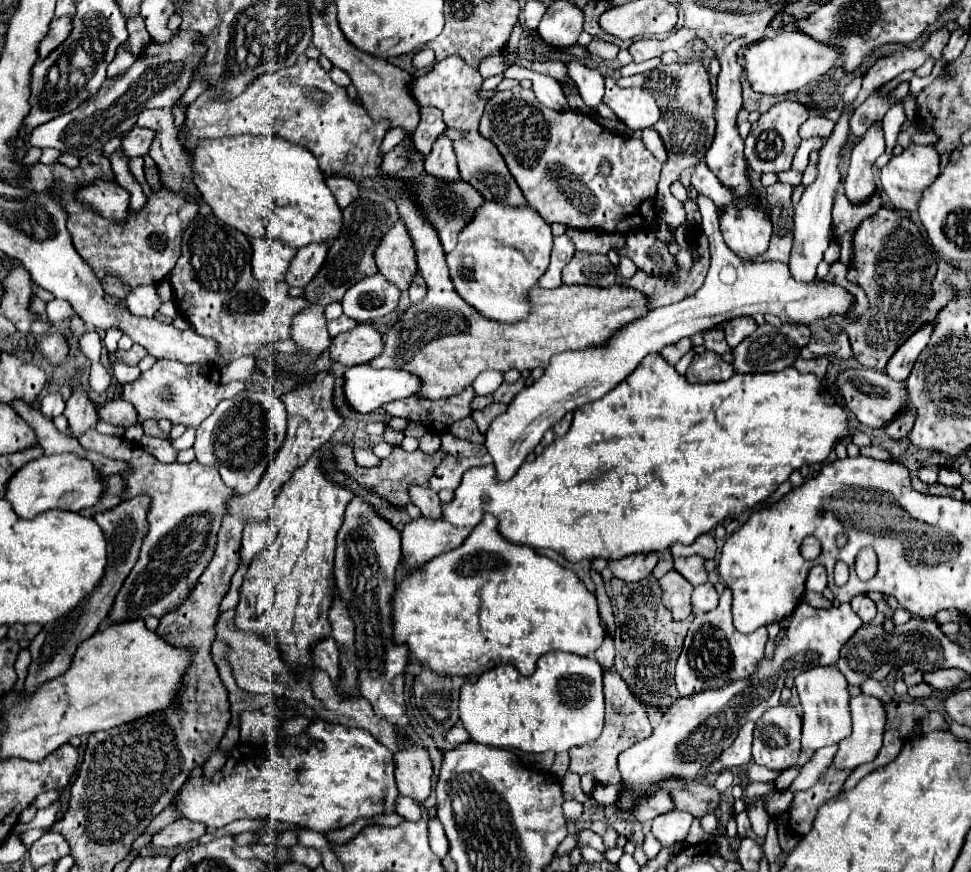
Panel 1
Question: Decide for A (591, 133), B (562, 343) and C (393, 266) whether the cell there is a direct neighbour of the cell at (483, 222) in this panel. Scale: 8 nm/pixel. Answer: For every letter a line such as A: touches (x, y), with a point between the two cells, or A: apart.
A: touches (538, 213)
B: touches (477, 310)
C: apart

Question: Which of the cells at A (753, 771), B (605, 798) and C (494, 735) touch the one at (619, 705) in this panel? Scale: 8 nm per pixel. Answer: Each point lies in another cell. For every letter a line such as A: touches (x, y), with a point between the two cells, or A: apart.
A: apart
B: touches (607, 784)
C: touches (589, 742)

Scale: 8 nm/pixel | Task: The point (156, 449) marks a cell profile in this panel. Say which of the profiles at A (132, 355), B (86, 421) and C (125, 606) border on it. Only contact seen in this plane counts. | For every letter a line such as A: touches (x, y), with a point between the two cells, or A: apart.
A: apart
B: apart
C: touches (155, 456)

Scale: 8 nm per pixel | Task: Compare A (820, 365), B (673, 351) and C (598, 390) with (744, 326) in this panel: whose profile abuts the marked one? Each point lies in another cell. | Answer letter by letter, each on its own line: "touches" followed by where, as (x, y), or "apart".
A: apart
B: apart
C: touches (739, 316)

